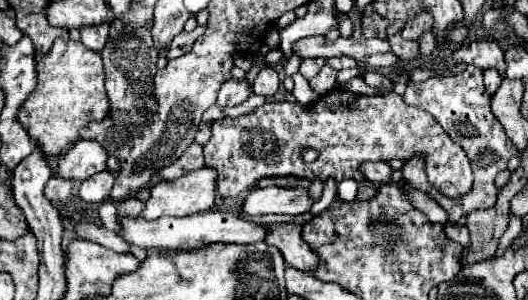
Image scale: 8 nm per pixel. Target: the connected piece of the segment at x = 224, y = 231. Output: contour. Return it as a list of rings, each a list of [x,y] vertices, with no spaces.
[[[205,212],[205,214],[193,214],[185,218],[157,218],[157,220],[145,220],[145,218],[121,218],[123,224],[123,240],[141,248],[169,248],[169,250],[191,250],[203,244],[211,242],[223,242],[223,244],[255,244],[263,242],[267,236],[267,224],[251,222],[241,218],[239,214],[229,212]]]

